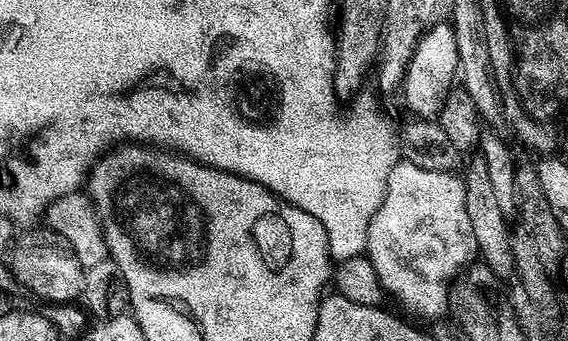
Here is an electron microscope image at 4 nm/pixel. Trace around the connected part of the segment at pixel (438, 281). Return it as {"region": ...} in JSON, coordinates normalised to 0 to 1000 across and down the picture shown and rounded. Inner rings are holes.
{"region":[[[715,475],[695,481],[692,499],[685,499],[681,560],[674,569],[671,604],[650,651],[643,748],[657,768],[657,792],[664,792],[664,815],[676,859],[687,877],[690,868],[718,915],[718,930],[739,927],[745,938],[766,938],[785,915],[789,924],[794,839],[840,751],[833,660],[826,654],[826,625],[819,619],[819,545],[813,525],[790,504],[741,499],[741,487]]]}

